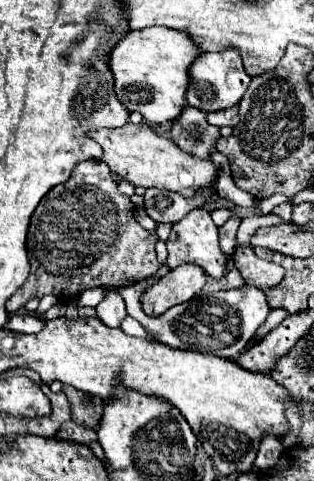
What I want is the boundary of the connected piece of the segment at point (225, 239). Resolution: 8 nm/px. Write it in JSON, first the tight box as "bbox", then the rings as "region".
{"bbox":[218,216,240,256],"region":[[[234,216],[230,218],[226,224],[222,224],[218,230],[220,230],[220,246],[222,246],[222,252],[226,256],[230,256],[234,252],[234,246],[236,246],[236,230],[240,226],[240,218]]]}

